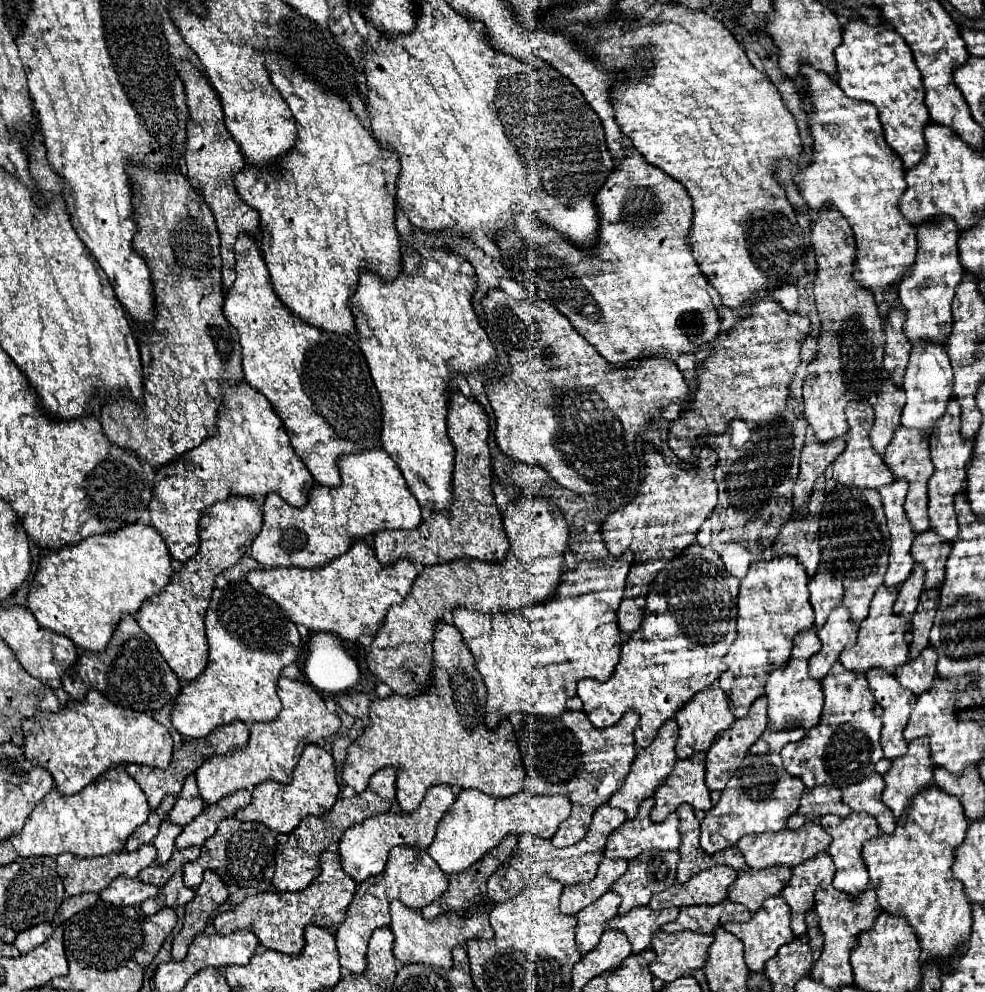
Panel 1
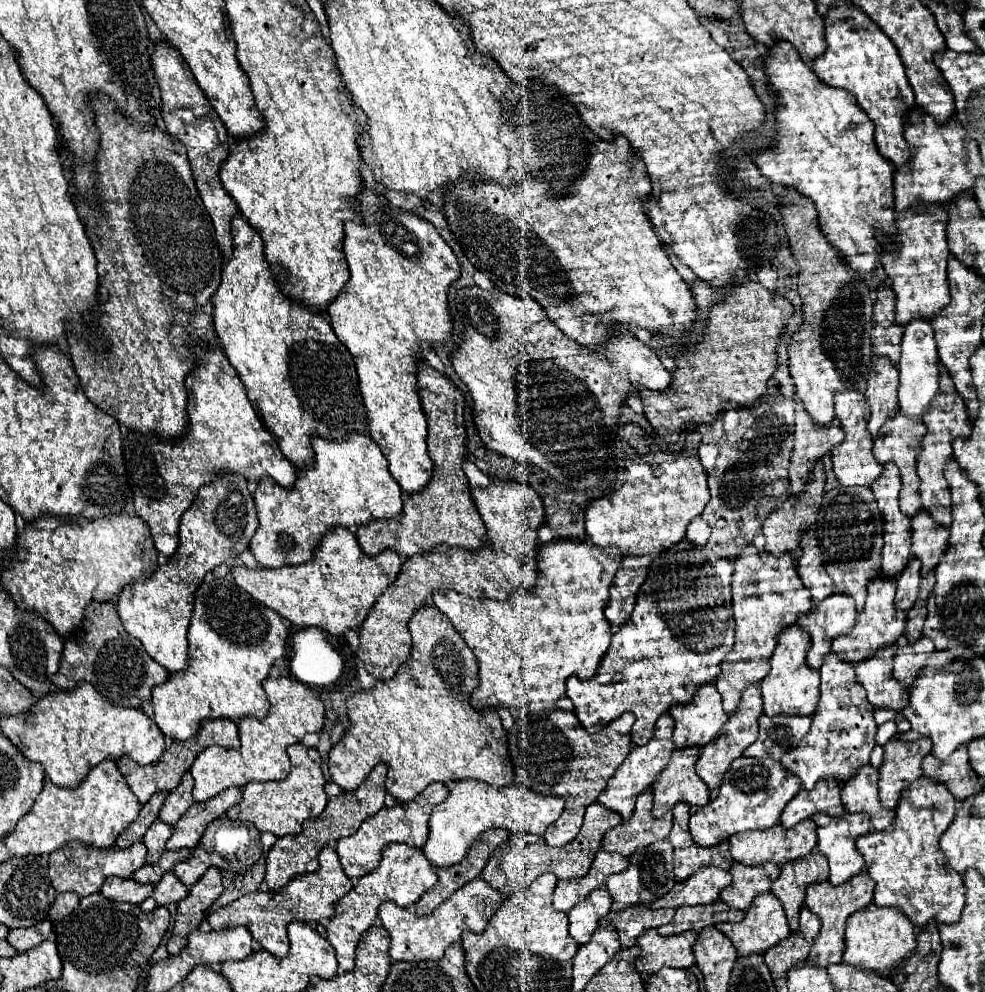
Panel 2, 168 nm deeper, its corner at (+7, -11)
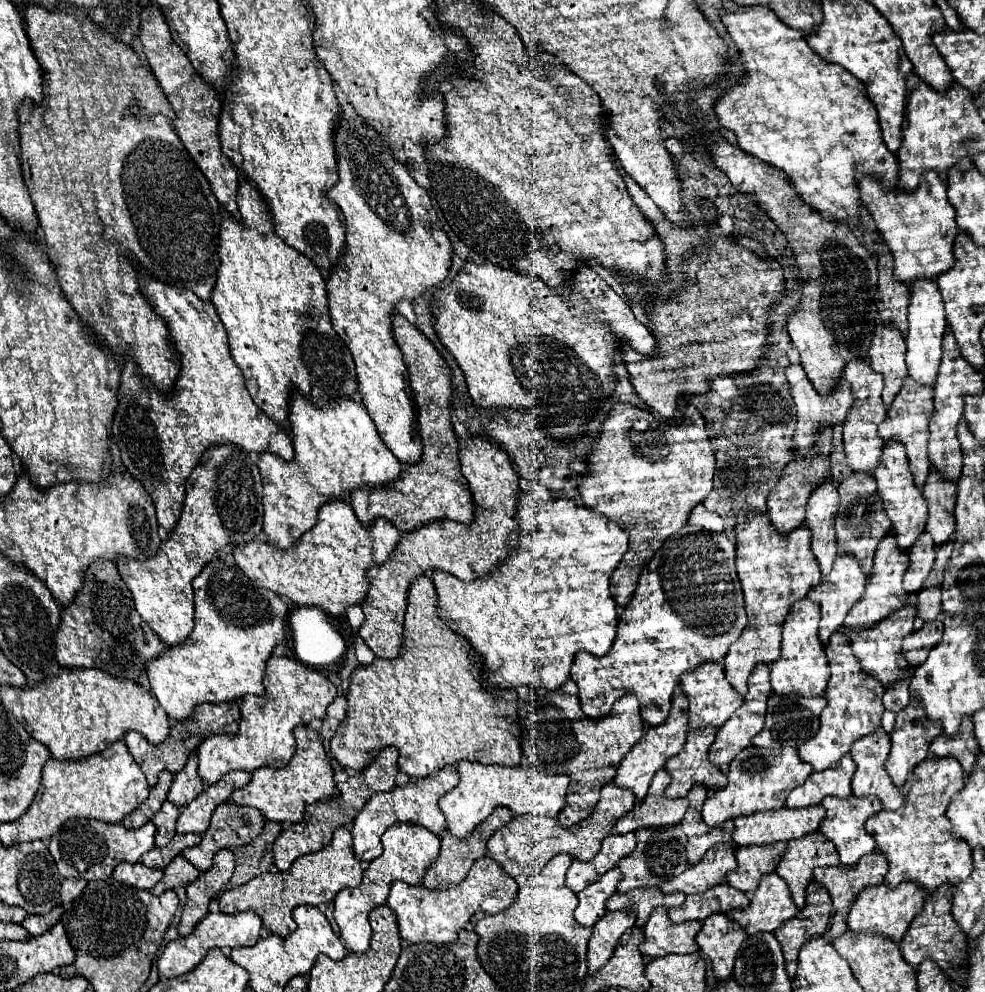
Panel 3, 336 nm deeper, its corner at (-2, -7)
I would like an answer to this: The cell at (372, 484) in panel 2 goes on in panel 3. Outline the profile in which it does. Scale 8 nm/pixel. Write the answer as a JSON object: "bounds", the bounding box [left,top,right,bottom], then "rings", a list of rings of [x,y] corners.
{"bounds":[258,395,402,549],"rings":[[[302,395],[292,397],[290,429],[294,437],[294,459],[282,461],[264,453],[258,461],[264,485],[264,533],[276,549],[294,547],[306,531],[318,521],[318,511],[334,499],[350,499],[354,489],[384,487],[402,473],[402,463],[380,439],[366,407],[352,399],[332,401],[328,407],[316,407]]]}

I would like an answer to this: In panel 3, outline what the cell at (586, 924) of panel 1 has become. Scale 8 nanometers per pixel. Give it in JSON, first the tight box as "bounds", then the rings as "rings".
{"bounds":[574,867,622,927],"rings":[[[614,867],[606,875],[602,875],[596,883],[588,885],[584,891],[578,893],[578,907],[574,917],[584,927],[594,927],[600,917],[606,915],[606,899],[616,893],[616,885],[620,883],[622,873]]]}

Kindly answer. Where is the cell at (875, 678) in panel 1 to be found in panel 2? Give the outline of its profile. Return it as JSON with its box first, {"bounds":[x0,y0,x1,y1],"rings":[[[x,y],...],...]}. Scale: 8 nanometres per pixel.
{"bounds":[855,651,909,711],"rings":[[[883,651],[855,667],[857,681],[865,687],[873,707],[889,707],[901,711],[907,707],[909,689],[893,677],[893,651]]]}

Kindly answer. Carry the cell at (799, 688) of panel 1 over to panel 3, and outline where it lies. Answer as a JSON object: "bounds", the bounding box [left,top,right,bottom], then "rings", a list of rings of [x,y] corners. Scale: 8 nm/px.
{"bounds":[770,599,830,697],"rings":[[[802,599],[790,607],[782,629],[782,653],[778,661],[774,661],[770,667],[770,681],[774,693],[800,697],[824,695],[826,683],[830,679],[830,665],[824,653],[824,645],[818,641],[818,621],[820,621],[818,603]]]}

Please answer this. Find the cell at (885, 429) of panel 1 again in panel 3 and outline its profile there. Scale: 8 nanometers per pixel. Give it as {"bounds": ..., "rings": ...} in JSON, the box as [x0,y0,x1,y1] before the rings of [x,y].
{"bounds":[868,327,908,407],"rings":[[[878,327],[876,329],[868,355],[872,361],[872,371],[882,373],[882,377],[884,377],[882,401],[886,407],[892,405],[902,383],[908,379],[904,353],[906,353],[904,337],[898,333],[896,327]]]}

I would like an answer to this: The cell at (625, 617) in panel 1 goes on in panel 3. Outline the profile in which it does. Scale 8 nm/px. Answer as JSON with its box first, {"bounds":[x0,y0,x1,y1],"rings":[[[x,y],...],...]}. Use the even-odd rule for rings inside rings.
{"bounds":[578,403,714,561],"rings":[[[616,403],[608,415],[608,421],[602,427],[596,449],[588,455],[588,473],[592,477],[582,477],[578,487],[580,499],[584,495],[584,507],[592,509],[594,513],[602,513],[628,533],[630,547],[626,553],[640,553],[640,561],[644,561],[644,557],[652,559],[654,553],[660,549],[662,541],[666,541],[672,533],[680,531],[680,527],[688,523],[690,511],[698,503],[702,503],[712,491],[714,455],[710,451],[706,421],[692,405],[686,407],[680,419],[662,421],[630,403]],[[638,419],[648,419],[650,427],[646,431],[636,431],[634,423]]]}

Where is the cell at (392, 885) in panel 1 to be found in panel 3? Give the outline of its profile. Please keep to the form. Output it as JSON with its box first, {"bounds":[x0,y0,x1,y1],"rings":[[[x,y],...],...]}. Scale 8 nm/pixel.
{"bounds":[334,823,440,953],"rings":[[[400,823],[390,827],[382,835],[382,845],[384,853],[368,863],[362,883],[354,889],[342,889],[342,893],[338,893],[334,899],[334,919],[340,927],[340,939],[346,943],[348,951],[354,953],[366,953],[370,949],[372,929],[368,923],[368,915],[372,909],[386,903],[390,885],[394,881],[404,881],[412,887],[420,885],[430,863],[436,861],[436,853],[440,853],[440,839],[428,829],[412,823]]]}

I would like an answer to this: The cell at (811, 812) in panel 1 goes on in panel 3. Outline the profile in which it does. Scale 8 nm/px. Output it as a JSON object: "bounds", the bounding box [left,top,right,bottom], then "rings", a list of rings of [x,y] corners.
{"bounds":[786,753,856,809],"rings":[[[848,753],[846,757],[840,759],[838,767],[830,767],[824,773],[812,773],[804,785],[800,785],[788,795],[786,807],[790,809],[814,807],[814,805],[820,805],[822,799],[828,795],[838,799],[848,799],[852,795],[850,781],[852,781],[854,769],[856,765]]]}

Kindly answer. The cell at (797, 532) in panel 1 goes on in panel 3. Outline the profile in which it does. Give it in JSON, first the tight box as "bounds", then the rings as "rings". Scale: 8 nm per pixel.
{"bounds":[768,427,832,537],"rings":[[[828,427],[828,429],[820,431],[820,437],[818,437],[816,445],[810,449],[810,453],[806,457],[798,457],[796,461],[786,465],[776,489],[768,495],[768,517],[782,537],[786,537],[788,533],[792,533],[794,529],[798,529],[804,523],[808,497],[812,495],[812,491],[820,483],[824,483],[828,479],[830,451],[832,451],[832,429]]]}

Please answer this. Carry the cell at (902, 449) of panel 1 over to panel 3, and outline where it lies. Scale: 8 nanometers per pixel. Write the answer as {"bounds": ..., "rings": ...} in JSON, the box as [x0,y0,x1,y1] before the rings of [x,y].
{"bounds":[878,377,934,489],"rings":[[[910,377],[904,381],[900,393],[896,395],[896,399],[892,401],[888,415],[884,419],[884,423],[879,425],[878,433],[880,437],[888,443],[888,441],[900,441],[906,447],[908,453],[908,463],[910,463],[910,471],[914,475],[916,487],[922,489],[928,473],[930,473],[930,461],[928,461],[928,449],[926,449],[926,441],[928,441],[928,423],[934,417],[934,405],[932,405],[932,397],[934,391],[932,387],[922,387],[916,381],[912,381]]]}

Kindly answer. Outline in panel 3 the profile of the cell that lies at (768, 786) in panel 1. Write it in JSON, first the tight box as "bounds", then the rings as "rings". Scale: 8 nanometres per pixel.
{"bounds":[702,745,812,827],"rings":[[[750,745],[742,749],[734,761],[730,763],[728,771],[728,785],[716,793],[712,793],[702,807],[702,819],[708,827],[718,827],[728,819],[736,819],[740,815],[752,815],[762,811],[776,811],[782,809],[786,797],[792,789],[802,785],[812,773],[812,767],[800,761],[794,747],[784,749],[760,749]]]}

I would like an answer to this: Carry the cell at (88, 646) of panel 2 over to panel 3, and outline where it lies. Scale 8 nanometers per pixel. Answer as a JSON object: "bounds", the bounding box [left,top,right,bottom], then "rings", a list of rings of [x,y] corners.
{"bounds":[56,561,166,681],"rings":[[[96,561],[86,571],[86,585],[80,589],[74,605],[62,607],[62,623],[56,633],[56,659],[60,667],[96,667],[116,679],[138,681],[148,661],[158,659],[166,645],[142,621],[134,609],[132,593],[110,561]]]}

